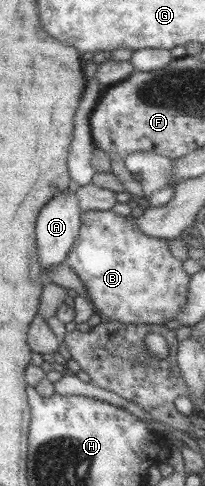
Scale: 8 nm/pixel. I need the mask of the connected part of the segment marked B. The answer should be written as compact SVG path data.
M88 210L81 212L80 218L77 240L67 250L64 264L80 279L98 314L108 321L141 326L164 325L168 320L174 322L187 299L189 276L182 270L182 262L170 253L169 240L140 234L130 215L118 216L111 210Z

